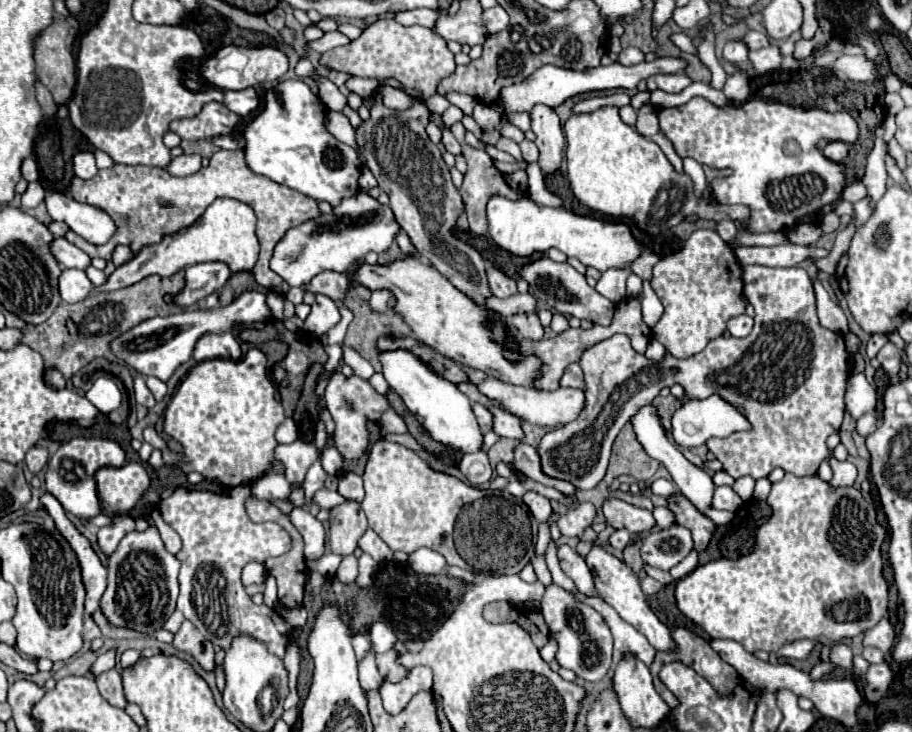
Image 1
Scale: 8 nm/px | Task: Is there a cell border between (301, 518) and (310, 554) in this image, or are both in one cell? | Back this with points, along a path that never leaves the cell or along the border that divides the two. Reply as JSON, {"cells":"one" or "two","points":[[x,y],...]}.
{"cells":"one","points":[[317,534]]}

